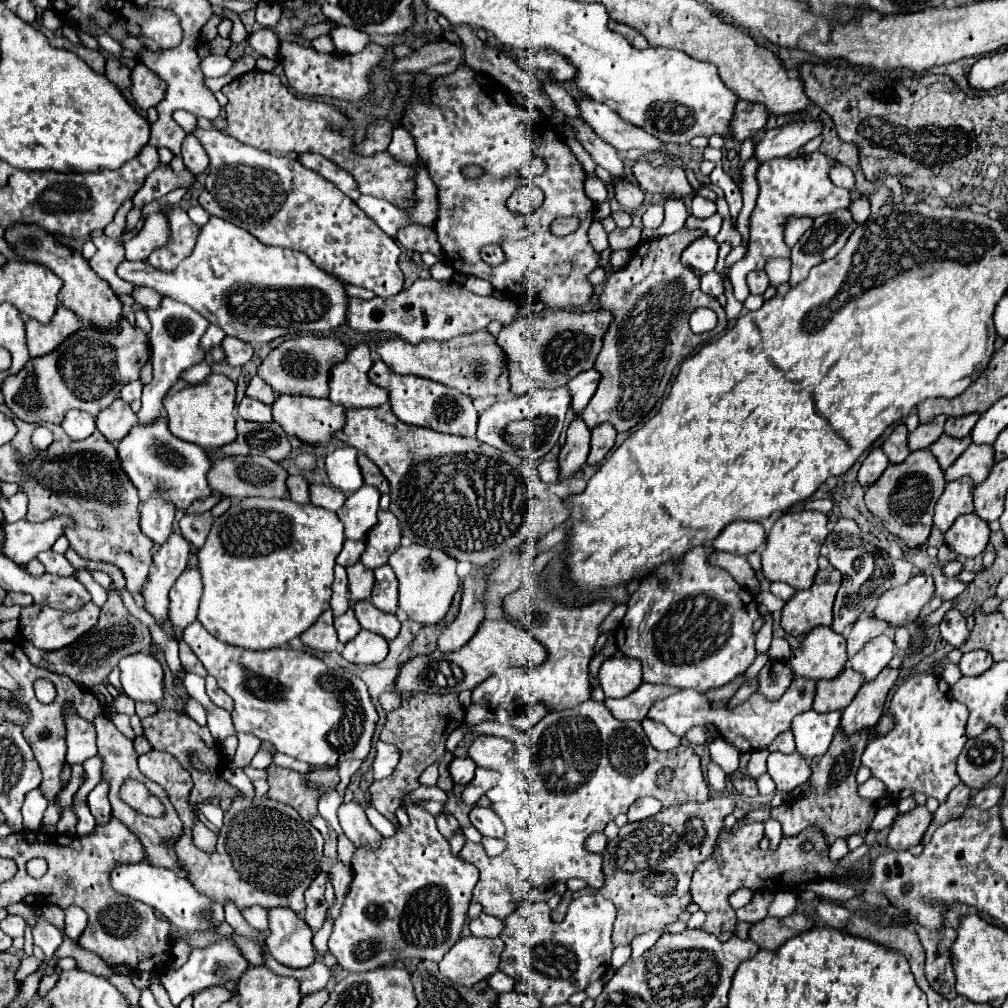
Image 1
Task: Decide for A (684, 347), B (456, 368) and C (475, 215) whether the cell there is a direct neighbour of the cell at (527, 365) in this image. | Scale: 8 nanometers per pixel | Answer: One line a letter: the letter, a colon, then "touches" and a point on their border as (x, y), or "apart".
A: touches (606, 332)
B: touches (506, 363)
C: touches (567, 310)

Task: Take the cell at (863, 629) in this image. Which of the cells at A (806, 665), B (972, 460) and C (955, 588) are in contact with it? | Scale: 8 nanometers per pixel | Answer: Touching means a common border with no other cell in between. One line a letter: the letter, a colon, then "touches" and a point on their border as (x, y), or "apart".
A: touches (845, 649)
B: apart
C: apart

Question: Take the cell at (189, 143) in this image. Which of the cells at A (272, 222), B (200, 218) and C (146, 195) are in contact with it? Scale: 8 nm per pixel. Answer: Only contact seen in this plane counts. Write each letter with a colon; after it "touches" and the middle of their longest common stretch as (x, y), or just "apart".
A: touches (203, 147)
B: apart
C: touches (191, 172)

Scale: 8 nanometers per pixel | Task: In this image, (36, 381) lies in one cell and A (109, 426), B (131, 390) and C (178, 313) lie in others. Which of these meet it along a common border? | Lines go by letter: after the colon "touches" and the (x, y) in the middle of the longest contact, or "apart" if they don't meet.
A: touches (106, 407)
B: touches (126, 383)
C: touches (149, 347)

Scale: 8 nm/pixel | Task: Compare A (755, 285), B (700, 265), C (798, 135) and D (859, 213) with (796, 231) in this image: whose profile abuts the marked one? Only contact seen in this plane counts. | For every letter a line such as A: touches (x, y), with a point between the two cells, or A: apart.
A: apart
B: apart
C: apart
D: apart

